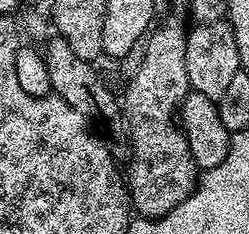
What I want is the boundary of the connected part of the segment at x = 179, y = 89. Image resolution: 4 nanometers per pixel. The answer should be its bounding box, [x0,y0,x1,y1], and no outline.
[120,16,200,218]

